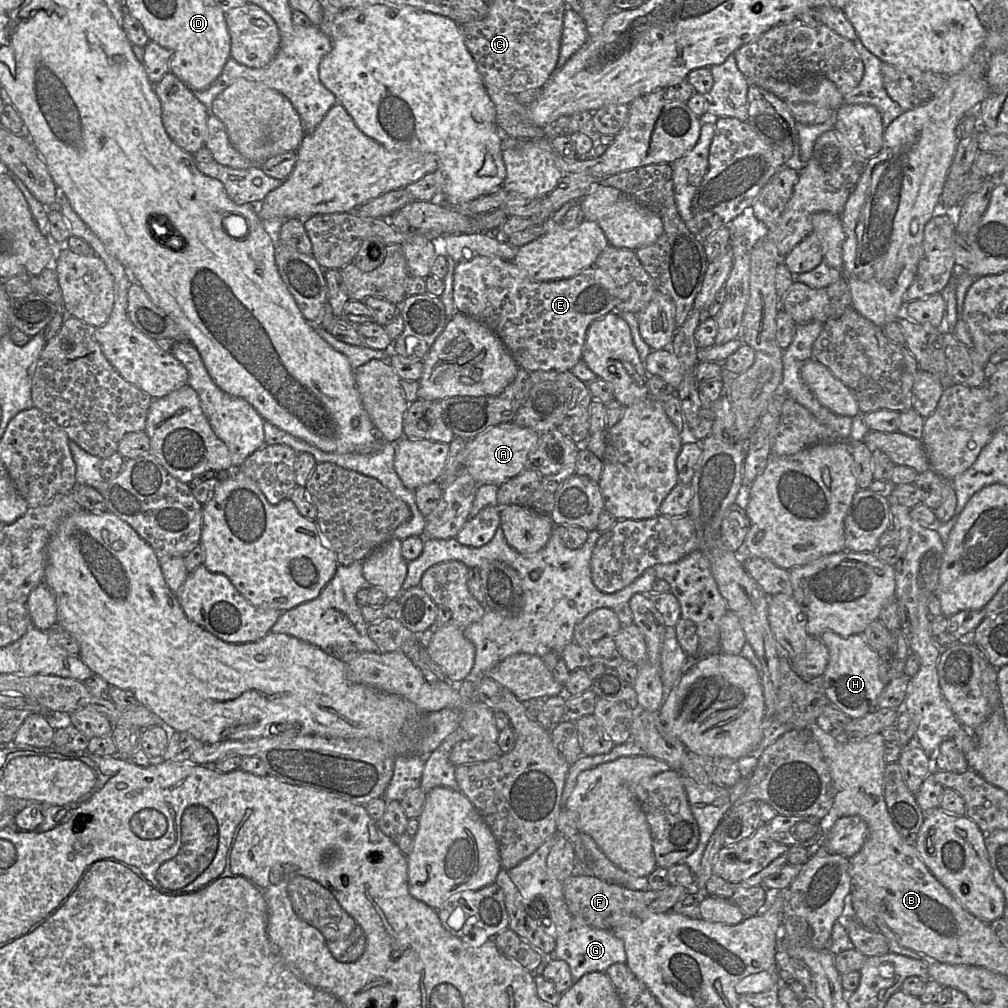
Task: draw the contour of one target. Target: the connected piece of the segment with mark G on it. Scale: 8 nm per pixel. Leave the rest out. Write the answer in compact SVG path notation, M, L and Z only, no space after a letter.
M559 832L551 835L531 856L524 859L517 866L508 871L509 876L517 887L522 901L526 906L533 906L530 914L546 925L553 923L555 926L556 948L553 952L553 958L564 960L570 966L574 983L578 982L585 974L591 972L605 972L615 963L626 963L626 951L622 939L614 935L611 931L593 928L581 919L575 917L569 910L564 897L564 882L557 880L547 871L547 857L557 841Z

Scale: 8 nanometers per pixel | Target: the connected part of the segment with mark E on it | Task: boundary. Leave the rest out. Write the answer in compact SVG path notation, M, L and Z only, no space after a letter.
M474 256L471 259L463 259L457 263L453 277L453 300L459 313L463 313L473 319L476 319L492 329L509 349L518 366L528 371L570 371L577 364L577 362L582 359L583 346L590 324L594 320L615 310L614 281L605 271L598 267L591 266L570 278L548 282L538 282L529 279L515 263L505 261L497 257L487 256Z

